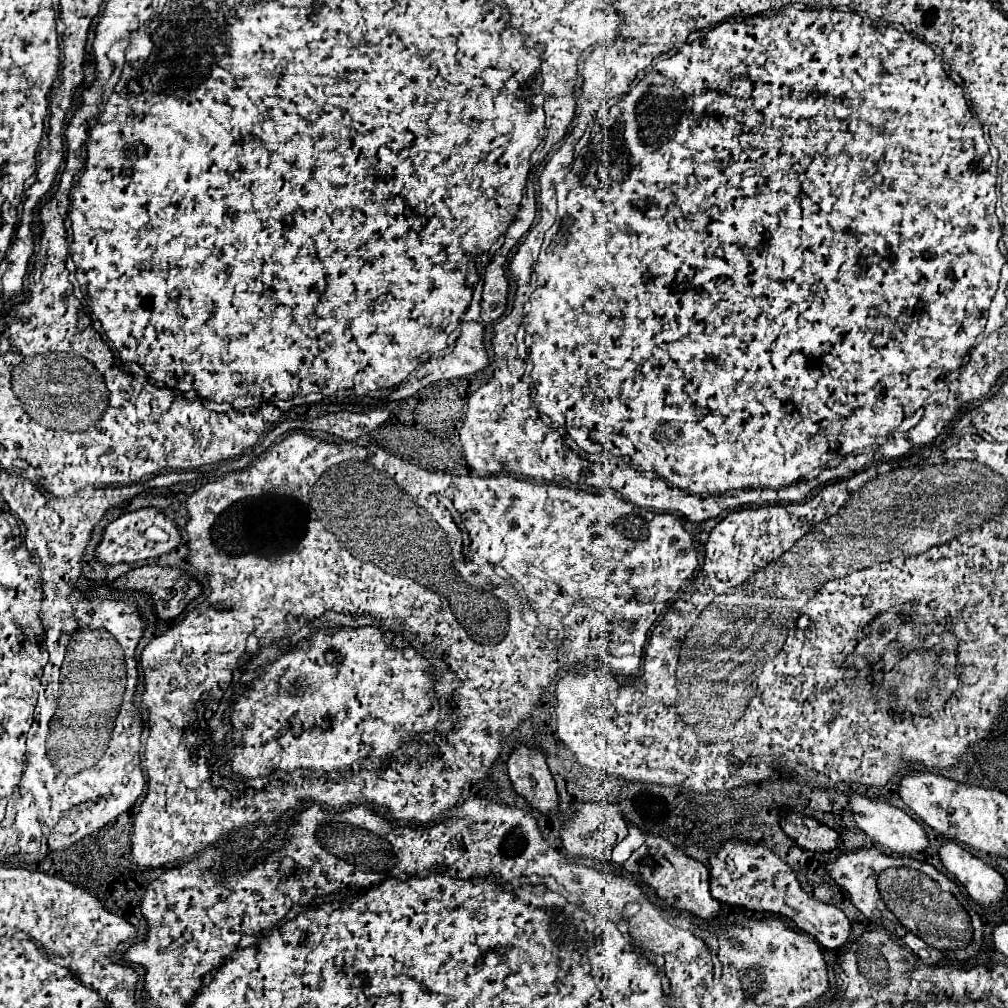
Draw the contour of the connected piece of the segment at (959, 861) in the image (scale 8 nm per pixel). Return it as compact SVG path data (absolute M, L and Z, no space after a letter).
M945 841L937 853L947 873L955 875L975 903L999 905L999 901L1005 901L1005 879L979 857L971 855L955 841Z

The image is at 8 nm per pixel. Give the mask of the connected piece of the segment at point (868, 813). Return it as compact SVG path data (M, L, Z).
M859 793L849 795L849 807L853 811L853 817L855 817L855 823L859 825L859 829L867 837L871 837L879 847L883 847L891 853L899 853L899 855L903 855L903 853L921 853L929 845L923 827L911 815L901 811L899 807L893 807L889 803L883 803L883 801L871 801L871 799L867 799Z

